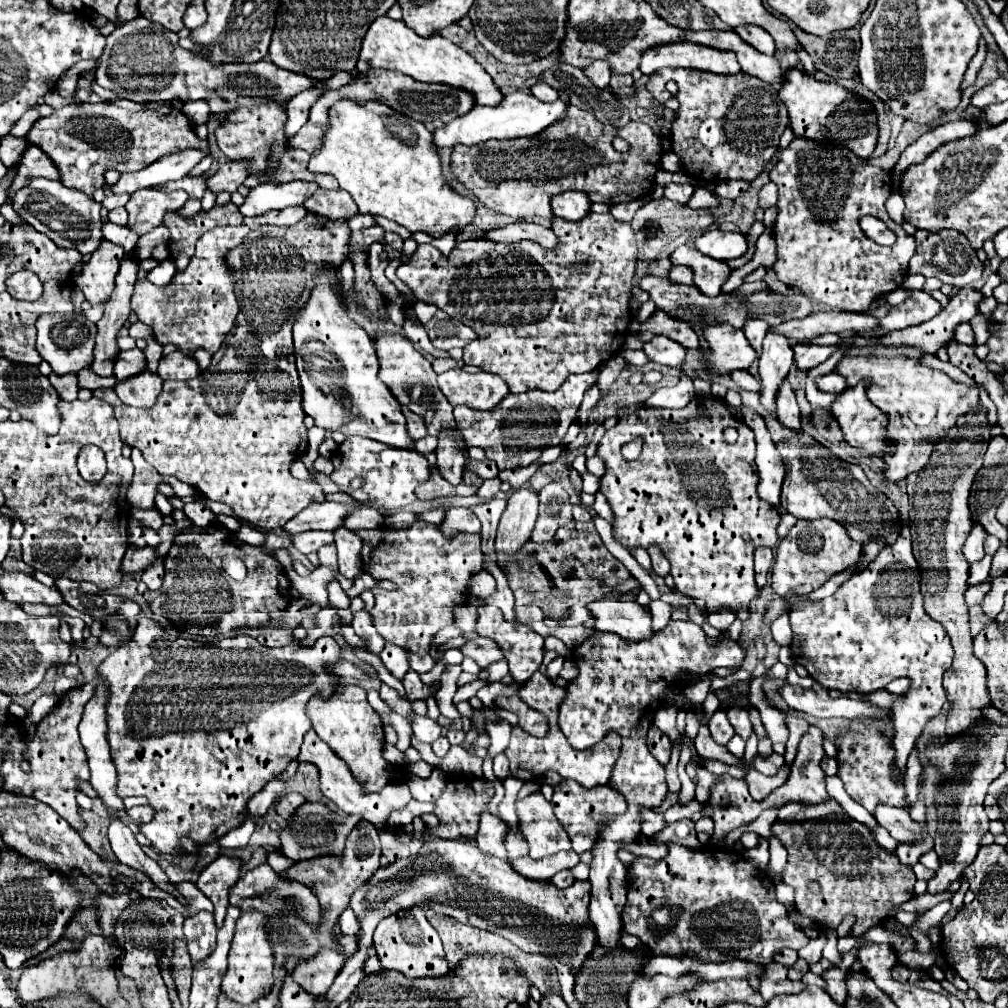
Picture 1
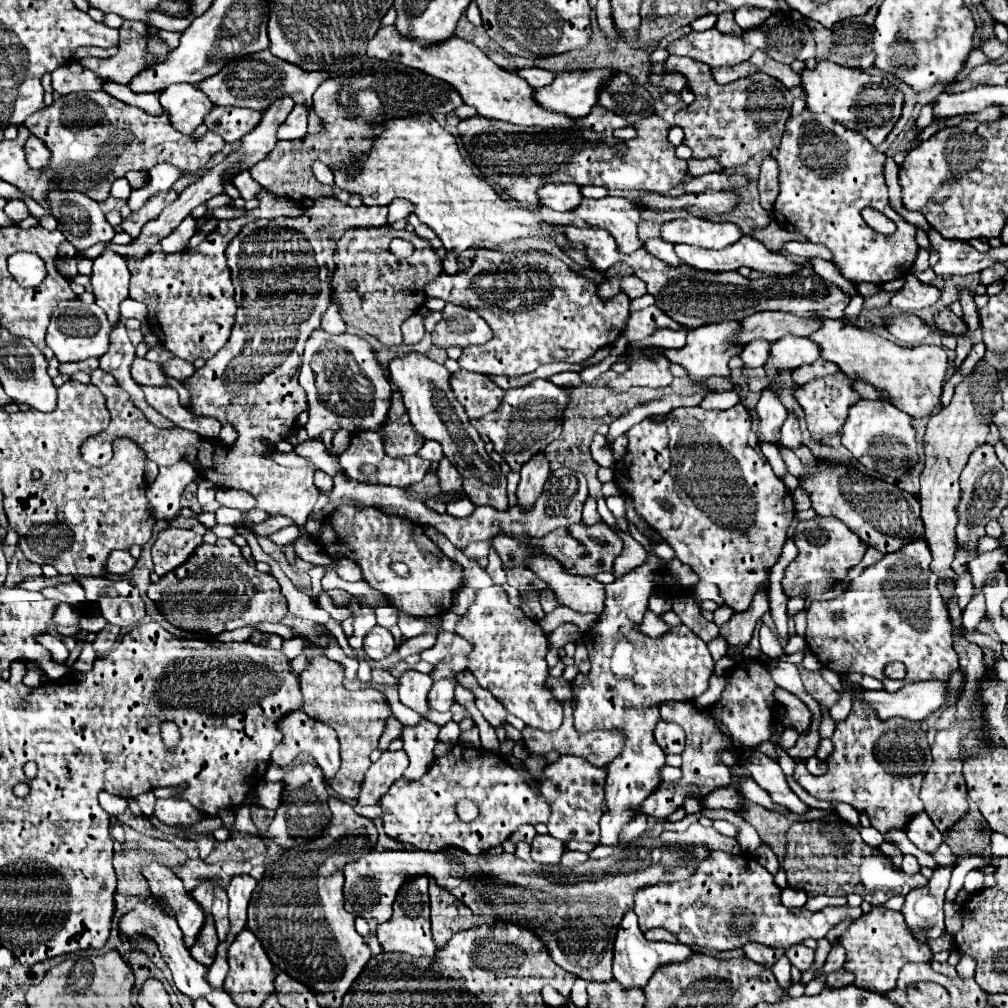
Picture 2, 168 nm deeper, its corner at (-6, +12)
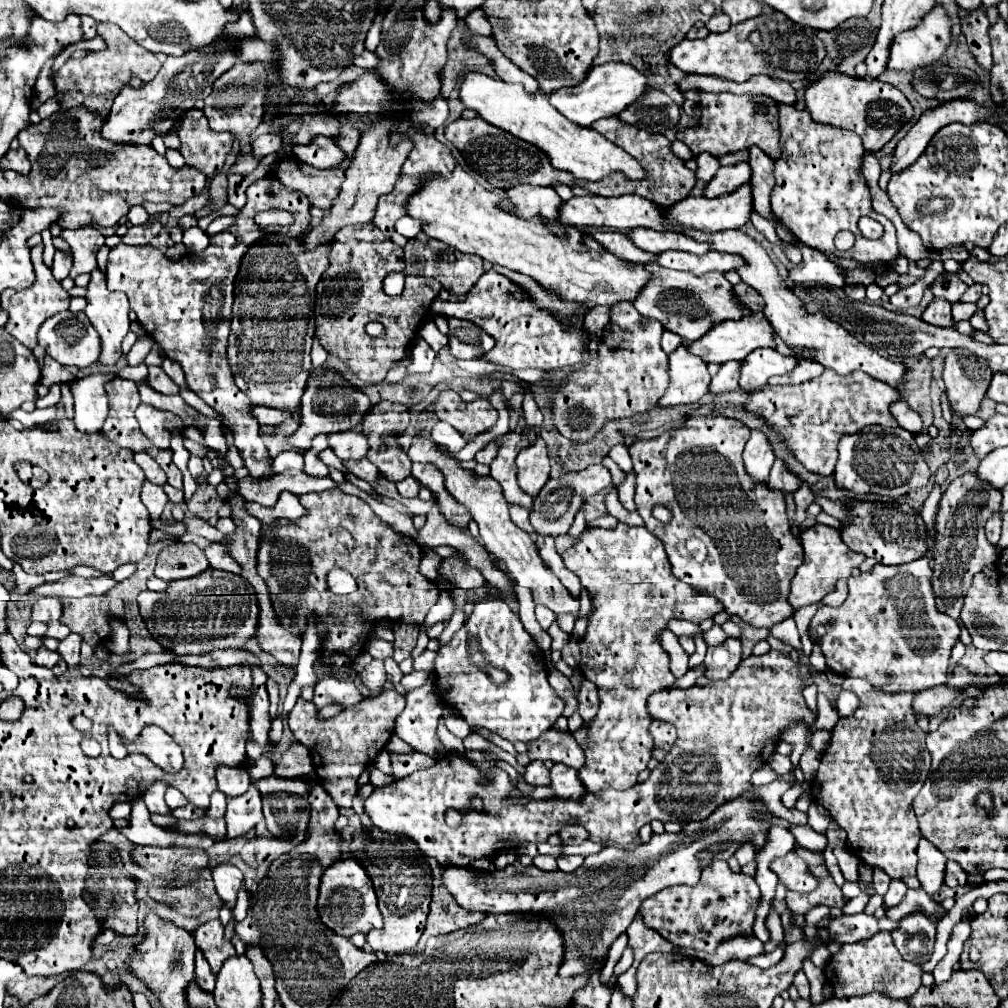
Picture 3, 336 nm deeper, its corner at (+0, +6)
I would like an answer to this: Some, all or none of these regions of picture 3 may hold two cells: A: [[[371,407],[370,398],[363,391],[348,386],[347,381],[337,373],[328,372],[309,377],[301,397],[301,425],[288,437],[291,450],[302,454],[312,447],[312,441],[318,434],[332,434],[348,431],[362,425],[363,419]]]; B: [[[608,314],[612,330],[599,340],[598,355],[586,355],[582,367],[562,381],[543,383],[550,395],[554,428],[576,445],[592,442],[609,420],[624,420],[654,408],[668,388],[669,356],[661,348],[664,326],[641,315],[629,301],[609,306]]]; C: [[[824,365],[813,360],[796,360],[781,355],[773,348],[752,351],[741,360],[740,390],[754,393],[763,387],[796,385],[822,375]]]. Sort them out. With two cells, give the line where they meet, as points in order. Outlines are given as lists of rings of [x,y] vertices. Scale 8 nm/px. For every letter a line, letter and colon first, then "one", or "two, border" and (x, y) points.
A: one
B: one
C: two, border (798, 360), (791, 370), (784, 374), (773, 375), (767, 381), (768, 384)

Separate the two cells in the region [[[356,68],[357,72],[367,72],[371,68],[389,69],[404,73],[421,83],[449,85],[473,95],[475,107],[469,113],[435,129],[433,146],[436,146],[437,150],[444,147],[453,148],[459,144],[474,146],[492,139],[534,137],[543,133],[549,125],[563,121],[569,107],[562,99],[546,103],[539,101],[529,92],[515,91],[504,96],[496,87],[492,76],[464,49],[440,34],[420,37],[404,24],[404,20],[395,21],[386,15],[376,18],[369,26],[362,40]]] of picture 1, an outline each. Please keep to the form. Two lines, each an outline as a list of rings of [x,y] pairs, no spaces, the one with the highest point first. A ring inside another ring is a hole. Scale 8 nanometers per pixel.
[[[386,15],[376,18],[369,26],[362,40],[356,68],[357,72],[367,72],[371,68],[389,69],[404,73],[421,83],[443,84],[462,89],[473,95],[475,106],[498,106],[504,99],[492,76],[474,56],[440,34],[420,37],[404,24],[404,20],[395,21]]]
[[[515,91],[504,96],[503,101],[498,106],[475,106],[469,113],[456,117],[442,128],[435,129],[433,146],[440,150],[444,147],[453,148],[459,144],[466,146],[479,145],[479,143],[492,139],[534,137],[538,133],[543,133],[549,125],[563,121],[566,118],[568,107],[569,105],[564,103],[562,99],[546,103],[539,101],[529,92]]]

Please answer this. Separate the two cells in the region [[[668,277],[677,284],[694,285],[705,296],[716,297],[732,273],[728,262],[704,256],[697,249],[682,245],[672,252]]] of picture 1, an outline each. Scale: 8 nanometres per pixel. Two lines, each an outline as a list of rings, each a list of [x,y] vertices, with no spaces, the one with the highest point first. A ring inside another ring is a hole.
[[[682,245],[672,252],[670,258],[673,265],[685,265],[692,269],[696,288],[705,296],[716,297],[721,293],[722,286],[732,273],[728,262],[718,261],[704,256],[697,249]]]
[[[674,265],[673,267],[670,267],[668,277],[671,281],[677,283],[677,284],[683,284],[683,285],[694,285],[693,280],[693,273],[692,269],[690,267],[687,267],[685,265]]]

